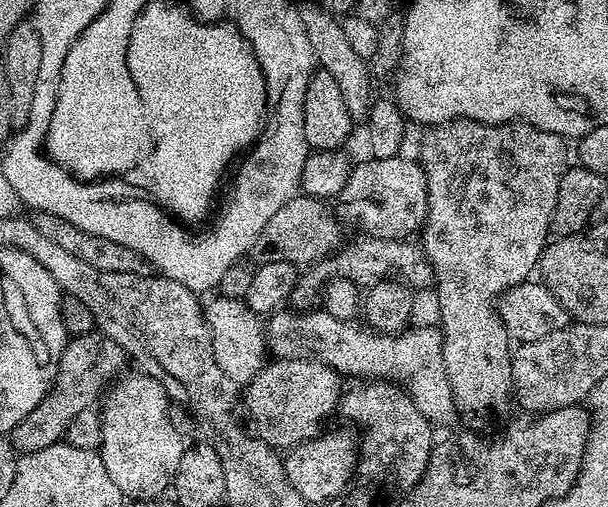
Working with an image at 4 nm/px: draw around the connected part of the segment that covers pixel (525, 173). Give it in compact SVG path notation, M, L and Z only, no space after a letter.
M448 120L445 124L430 127L426 132L429 133L421 140L421 156L419 155L419 163L427 178L427 202L429 203L429 213L425 219L423 229L423 237L425 236L423 251L429 260L429 265L433 267L435 289L437 288L437 304L441 307L439 327L441 329L441 345L443 346L443 362L445 363L453 397L457 403L458 413L462 417L470 416L475 423L481 424L484 420L492 418L493 411L496 408L503 407L508 400L511 400L511 393L514 391L513 357L511 347L509 348L511 337L501 320L500 314L497 312L495 298L499 298L515 286L526 283L532 277L529 275L532 272L534 275L535 269L538 267L541 251L545 249L545 245L551 236L553 211L555 210L555 202L559 198L559 182L563 178L567 167L567 161L565 161L566 141L554 132L539 130L535 126L520 122L484 124L478 120Z

